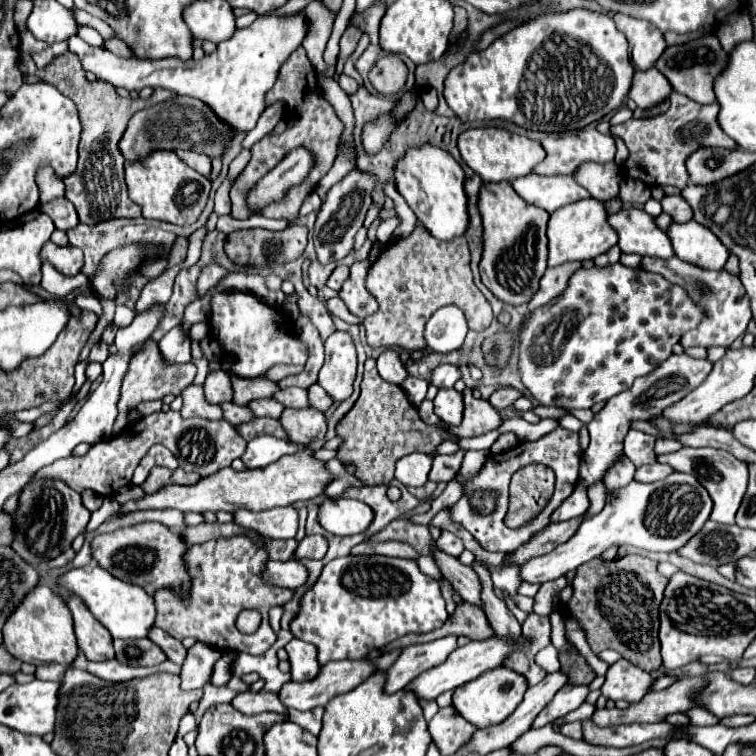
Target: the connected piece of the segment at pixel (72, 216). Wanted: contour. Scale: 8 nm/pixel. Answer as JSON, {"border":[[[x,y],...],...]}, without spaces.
{"border":[[[64,197],[56,199],[56,201],[48,203],[48,205],[42,205],[42,211],[52,217],[56,229],[60,229],[60,231],[68,231],[68,229],[72,229],[72,227],[76,227],[80,223],[74,205]]]}

